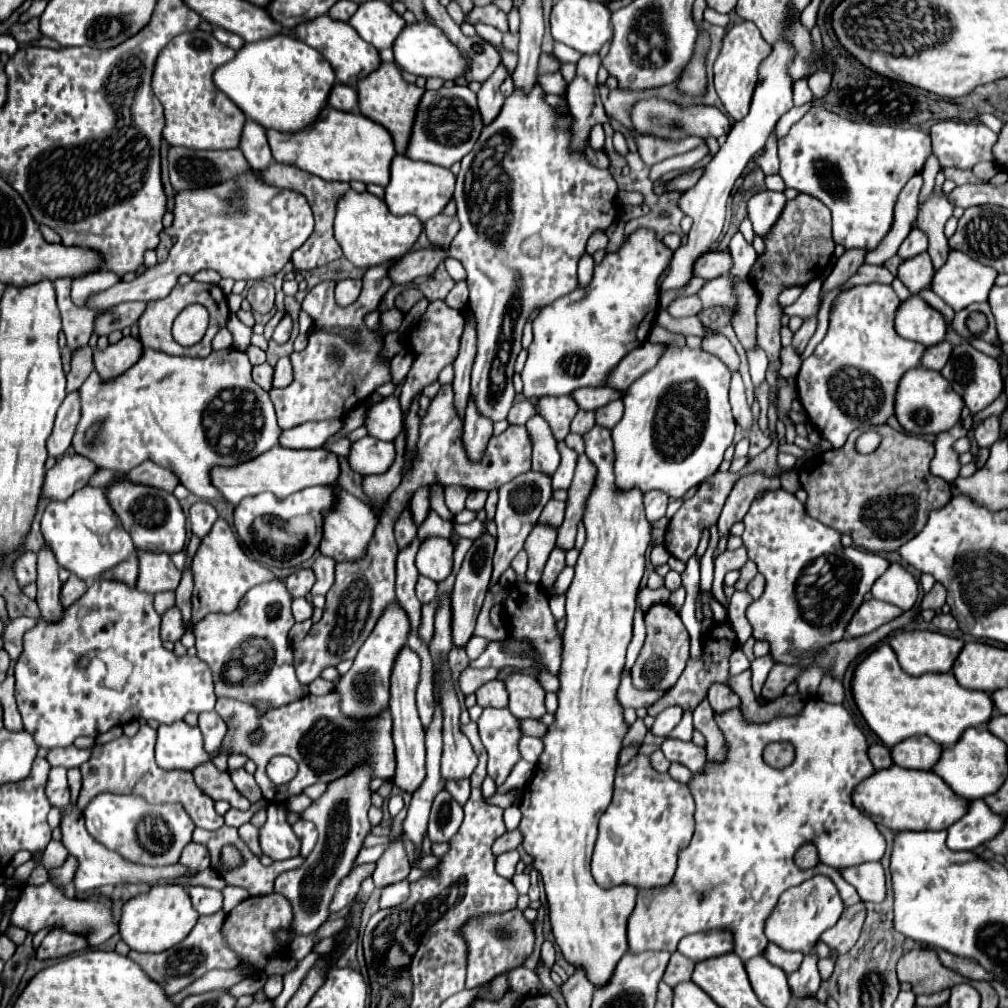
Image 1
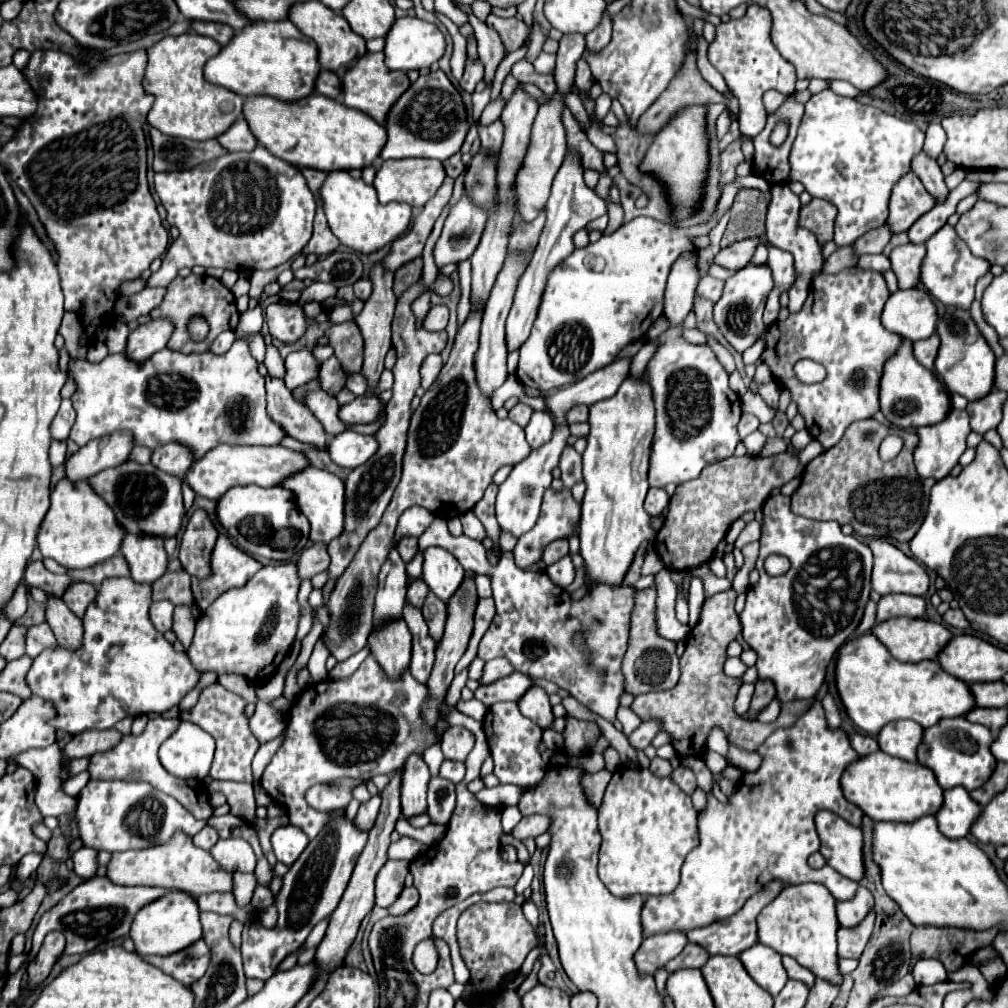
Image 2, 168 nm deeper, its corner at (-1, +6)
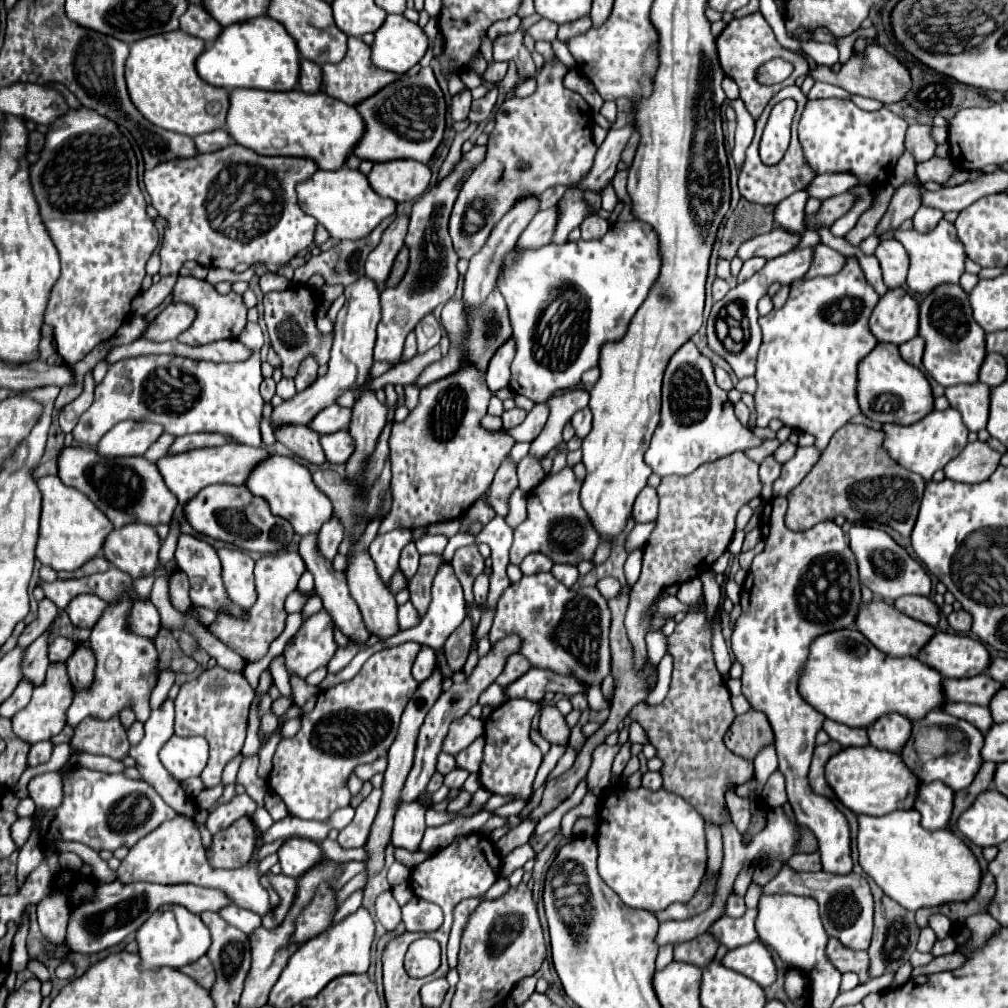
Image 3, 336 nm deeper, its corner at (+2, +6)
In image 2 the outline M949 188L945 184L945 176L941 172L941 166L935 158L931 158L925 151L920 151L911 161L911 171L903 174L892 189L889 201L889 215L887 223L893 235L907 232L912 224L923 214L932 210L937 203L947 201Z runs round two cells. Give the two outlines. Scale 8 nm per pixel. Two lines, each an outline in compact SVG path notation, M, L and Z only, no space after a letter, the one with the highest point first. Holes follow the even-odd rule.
M920 151L911 161L911 172L920 178L925 190L937 203L947 201L949 188L945 184L945 176L941 172L941 166L935 158L931 158L925 151Z
M908 171L892 189L887 223L893 235L907 232L912 224L936 206L937 201L925 190L920 178Z

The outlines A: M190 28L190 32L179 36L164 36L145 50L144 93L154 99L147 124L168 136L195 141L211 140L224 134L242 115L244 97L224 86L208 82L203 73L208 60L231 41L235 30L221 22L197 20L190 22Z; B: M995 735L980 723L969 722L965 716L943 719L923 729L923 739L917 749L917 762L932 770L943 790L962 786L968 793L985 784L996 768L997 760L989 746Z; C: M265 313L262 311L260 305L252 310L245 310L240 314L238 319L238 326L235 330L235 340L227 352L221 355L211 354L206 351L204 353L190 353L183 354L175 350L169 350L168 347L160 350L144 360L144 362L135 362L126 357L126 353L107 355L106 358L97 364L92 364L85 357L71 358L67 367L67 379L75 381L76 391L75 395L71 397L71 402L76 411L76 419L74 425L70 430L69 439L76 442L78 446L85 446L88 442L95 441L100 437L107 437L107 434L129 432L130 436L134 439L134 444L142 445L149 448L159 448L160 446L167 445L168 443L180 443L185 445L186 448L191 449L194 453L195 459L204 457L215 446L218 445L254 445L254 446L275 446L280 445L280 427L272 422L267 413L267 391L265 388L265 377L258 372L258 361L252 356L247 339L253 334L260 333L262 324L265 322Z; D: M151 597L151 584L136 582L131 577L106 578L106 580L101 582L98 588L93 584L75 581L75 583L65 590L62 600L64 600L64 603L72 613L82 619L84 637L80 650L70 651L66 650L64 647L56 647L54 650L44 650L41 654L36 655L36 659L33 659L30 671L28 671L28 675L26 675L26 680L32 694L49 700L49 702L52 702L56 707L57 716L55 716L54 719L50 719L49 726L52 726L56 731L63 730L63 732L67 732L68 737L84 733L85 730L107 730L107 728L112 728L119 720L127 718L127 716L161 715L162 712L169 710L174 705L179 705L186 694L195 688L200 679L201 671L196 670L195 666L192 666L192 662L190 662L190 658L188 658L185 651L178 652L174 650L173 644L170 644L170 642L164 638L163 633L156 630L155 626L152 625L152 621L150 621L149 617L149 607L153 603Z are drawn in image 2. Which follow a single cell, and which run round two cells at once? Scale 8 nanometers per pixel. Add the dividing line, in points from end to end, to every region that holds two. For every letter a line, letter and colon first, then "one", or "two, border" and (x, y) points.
A: two, border (191, 31), (208, 35), (215, 39), (220, 47)
B: one
C: one
D: two, border (98, 588), (96, 590), (97, 594), (84, 610), (82, 619)

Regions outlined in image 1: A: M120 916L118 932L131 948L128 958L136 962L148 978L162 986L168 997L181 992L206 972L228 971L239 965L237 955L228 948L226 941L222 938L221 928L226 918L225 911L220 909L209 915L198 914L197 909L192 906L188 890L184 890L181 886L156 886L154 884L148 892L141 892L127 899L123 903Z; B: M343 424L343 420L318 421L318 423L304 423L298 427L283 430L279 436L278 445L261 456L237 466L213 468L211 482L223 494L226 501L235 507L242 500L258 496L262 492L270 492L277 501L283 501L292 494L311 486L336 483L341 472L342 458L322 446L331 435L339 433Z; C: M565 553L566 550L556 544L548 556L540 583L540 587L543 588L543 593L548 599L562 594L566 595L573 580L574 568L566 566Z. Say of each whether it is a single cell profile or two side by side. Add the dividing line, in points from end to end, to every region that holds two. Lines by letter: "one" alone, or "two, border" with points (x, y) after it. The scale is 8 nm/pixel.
A: two, border (200, 915), (187, 935), (174, 946), (156, 952), (131, 950)
B: two, border (278, 445), (290, 448), (321, 447)
C: two, border (565, 564), (553, 583), (543, 588)

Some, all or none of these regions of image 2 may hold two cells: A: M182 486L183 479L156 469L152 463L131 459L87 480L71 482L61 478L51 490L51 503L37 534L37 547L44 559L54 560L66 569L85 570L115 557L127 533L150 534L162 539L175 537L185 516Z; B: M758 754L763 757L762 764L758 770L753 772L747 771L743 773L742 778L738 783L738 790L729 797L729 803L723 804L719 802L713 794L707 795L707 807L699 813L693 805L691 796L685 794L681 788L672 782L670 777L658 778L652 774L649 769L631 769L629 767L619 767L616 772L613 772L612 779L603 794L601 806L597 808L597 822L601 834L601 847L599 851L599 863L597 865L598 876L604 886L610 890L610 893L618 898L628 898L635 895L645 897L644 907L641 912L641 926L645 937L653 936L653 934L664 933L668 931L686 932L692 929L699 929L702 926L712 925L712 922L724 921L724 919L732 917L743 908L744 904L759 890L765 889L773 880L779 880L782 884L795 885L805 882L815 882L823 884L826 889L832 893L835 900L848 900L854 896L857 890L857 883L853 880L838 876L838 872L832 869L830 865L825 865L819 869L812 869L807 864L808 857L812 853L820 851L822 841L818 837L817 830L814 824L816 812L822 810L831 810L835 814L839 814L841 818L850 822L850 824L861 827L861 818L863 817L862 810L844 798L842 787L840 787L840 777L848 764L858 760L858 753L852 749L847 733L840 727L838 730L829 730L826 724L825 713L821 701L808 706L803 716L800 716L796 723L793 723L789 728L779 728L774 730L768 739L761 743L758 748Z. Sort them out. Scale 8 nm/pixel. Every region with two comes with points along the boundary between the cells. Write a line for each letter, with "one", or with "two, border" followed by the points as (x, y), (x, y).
A: two, border (87, 480), (89, 486), (112, 510), (116, 521), (127, 532)
B: two, border (699, 813), (696, 822), (699, 840), (685, 856), (676, 887), (664, 895), (645, 897)

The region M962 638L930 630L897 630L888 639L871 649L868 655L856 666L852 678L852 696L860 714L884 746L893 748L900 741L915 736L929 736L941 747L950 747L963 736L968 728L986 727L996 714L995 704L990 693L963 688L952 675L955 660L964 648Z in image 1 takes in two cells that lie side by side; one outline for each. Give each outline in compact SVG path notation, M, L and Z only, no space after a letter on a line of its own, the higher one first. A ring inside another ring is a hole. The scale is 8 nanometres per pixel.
M897 630L890 637L888 642L893 648L898 659L899 665L907 674L911 676L923 676L929 673L947 673L952 672L955 660L959 657L961 650L964 648L962 638L953 635L947 635L938 631L930 630L913 630L905 632L905 630Z
M888 639L878 643L856 666L852 696L862 718L889 749L915 736L929 736L941 747L950 747L956 744L965 730L986 727L996 714L990 693L963 688L952 672L918 677L907 674L899 665Z

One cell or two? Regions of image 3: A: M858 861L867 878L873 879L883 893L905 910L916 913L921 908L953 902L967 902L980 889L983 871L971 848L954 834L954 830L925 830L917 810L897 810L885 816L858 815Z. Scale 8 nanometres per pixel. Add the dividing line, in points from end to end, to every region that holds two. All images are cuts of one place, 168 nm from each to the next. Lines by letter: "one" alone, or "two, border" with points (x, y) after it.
A: one

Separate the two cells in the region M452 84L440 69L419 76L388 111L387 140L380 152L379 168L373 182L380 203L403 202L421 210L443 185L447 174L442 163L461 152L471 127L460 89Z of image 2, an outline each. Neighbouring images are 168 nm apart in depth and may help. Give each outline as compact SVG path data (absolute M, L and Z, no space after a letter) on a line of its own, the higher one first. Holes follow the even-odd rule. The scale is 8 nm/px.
M442 70L430 72L410 83L399 100L388 111L385 121L387 140L380 161L404 158L435 159L444 162L461 152L466 133L471 127L460 89L455 88Z
M425 158L391 159L378 162L379 168L373 182L378 200L382 204L396 201L408 204L413 209L421 210L435 196L444 179L447 178L440 160Z

